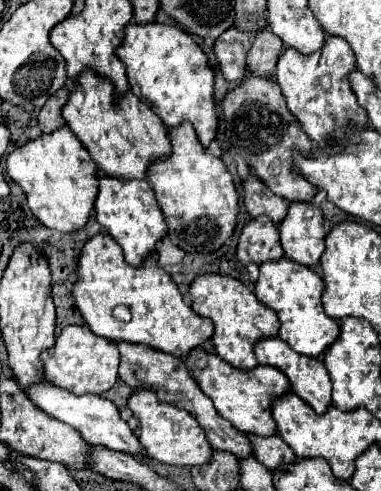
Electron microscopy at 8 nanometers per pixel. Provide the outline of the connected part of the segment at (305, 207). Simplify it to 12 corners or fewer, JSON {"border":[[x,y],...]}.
{"border":[[289,203],[277,225],[285,257],[317,267],[325,249],[319,205]]}

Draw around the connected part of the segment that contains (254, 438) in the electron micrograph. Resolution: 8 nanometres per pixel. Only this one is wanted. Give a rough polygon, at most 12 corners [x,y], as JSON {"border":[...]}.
{"border":[[249,433],[253,455],[271,471],[295,459],[277,433]]}

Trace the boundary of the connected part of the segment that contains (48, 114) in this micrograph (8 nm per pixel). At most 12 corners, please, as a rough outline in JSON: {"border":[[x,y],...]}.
{"border":[[61,87],[41,107],[37,123],[43,133],[51,133],[65,121],[61,107],[69,89]]}

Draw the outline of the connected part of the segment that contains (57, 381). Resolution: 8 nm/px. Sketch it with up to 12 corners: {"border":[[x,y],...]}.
{"border":[[69,325],[41,353],[45,381],[75,395],[103,395],[119,351]]}

